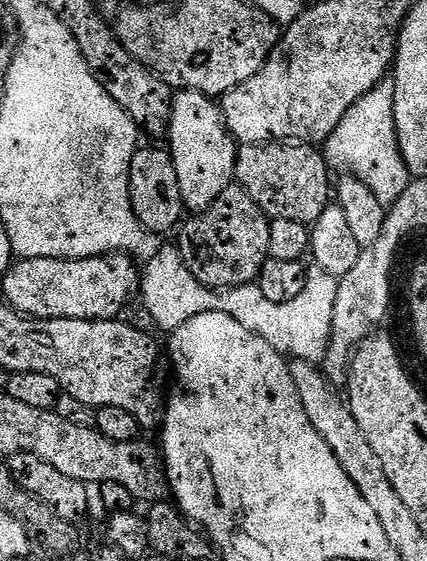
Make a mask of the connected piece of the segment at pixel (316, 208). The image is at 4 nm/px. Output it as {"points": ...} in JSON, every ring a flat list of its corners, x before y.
{"points":[[252,144,247,150,236,168,238,182,248,189,247,197,260,198,259,209,269,219,317,223,334,198,328,162,316,151,319,149,308,144]]}

